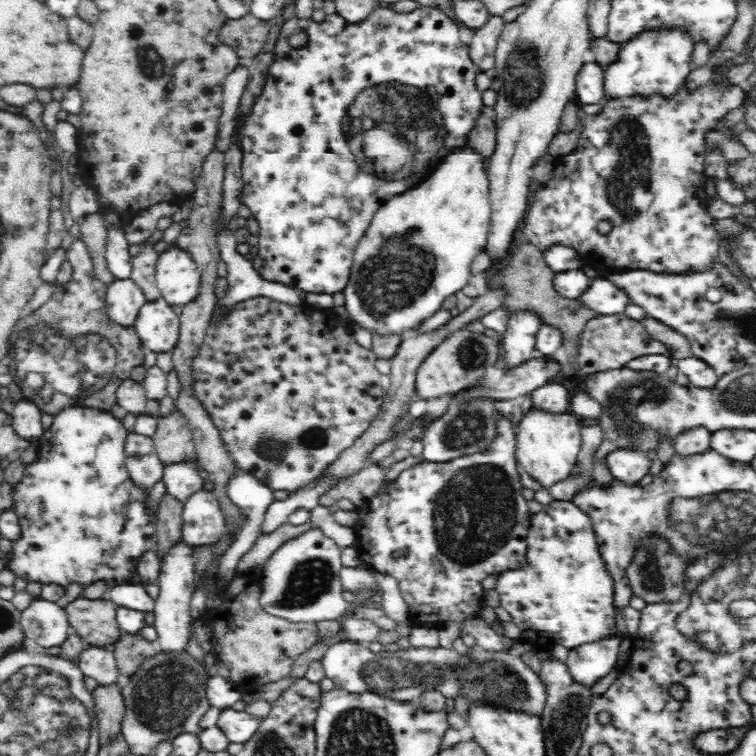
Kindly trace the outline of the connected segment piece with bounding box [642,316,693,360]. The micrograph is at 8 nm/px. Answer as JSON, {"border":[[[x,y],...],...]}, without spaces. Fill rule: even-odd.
{"border":[[[650,316],[644,318],[642,323],[644,323],[644,327],[646,327],[646,330],[654,340],[659,340],[666,345],[667,352],[669,352],[674,360],[693,355],[692,345],[690,345],[690,341],[682,332],[678,332],[674,327],[670,327]]]}

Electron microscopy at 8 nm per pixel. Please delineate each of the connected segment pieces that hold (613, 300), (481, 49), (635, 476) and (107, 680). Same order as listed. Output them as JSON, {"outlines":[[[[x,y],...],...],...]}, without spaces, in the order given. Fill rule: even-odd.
{"outlines":[[[[609,278],[591,279],[590,284],[577,299],[598,315],[613,315],[624,311],[630,302],[625,291]]],[[[491,15],[478,30],[474,31],[469,53],[472,61],[482,72],[492,69],[495,65],[496,45],[504,25],[502,16]]],[[[614,450],[606,456],[606,466],[613,478],[623,486],[634,486],[648,474],[651,460],[643,452]]],[[[90,646],[80,652],[78,666],[85,676],[94,678],[98,683],[107,685],[117,680],[119,670],[114,654],[103,646]]]]}

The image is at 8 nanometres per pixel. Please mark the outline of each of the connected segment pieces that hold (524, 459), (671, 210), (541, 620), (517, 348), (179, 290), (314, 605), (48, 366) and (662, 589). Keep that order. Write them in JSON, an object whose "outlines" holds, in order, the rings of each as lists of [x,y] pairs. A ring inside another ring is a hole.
{"outlines":[[[[530,409],[523,414],[516,433],[516,462],[542,486],[549,489],[556,482],[564,481],[577,462],[581,448],[580,422],[570,411],[564,414],[550,414],[541,410]]],[[[706,83],[691,92],[686,85],[675,98],[664,99],[662,97],[651,97],[650,99],[640,99],[633,97],[621,100],[605,99],[605,108],[595,116],[587,116],[585,127],[578,140],[576,148],[567,156],[562,158],[558,166],[552,170],[552,178],[546,184],[538,184],[532,202],[528,205],[528,214],[524,216],[522,222],[522,234],[530,245],[536,246],[541,251],[553,245],[563,245],[578,250],[578,252],[598,252],[604,258],[604,264],[615,268],[636,268],[656,271],[670,271],[679,273],[690,269],[703,269],[718,261],[719,233],[716,231],[716,219],[708,213],[708,198],[705,191],[705,182],[708,178],[705,175],[704,159],[705,153],[704,134],[718,122],[722,116],[743,105],[746,99],[746,91],[743,86],[730,86],[719,90],[713,83]]],[[[554,499],[531,516],[525,541],[525,563],[516,569],[503,570],[495,587],[500,594],[501,606],[512,614],[512,622],[518,629],[544,632],[546,638],[554,638],[556,644],[569,650],[616,636],[615,579],[600,554],[592,517],[573,500]]],[[[522,310],[510,314],[506,330],[499,339],[507,370],[520,366],[530,358],[534,350],[533,336],[542,322],[533,312]]],[[[175,244],[158,253],[155,279],[161,296],[176,309],[196,298],[201,284],[200,271],[192,255]]],[[[311,528],[280,546],[267,560],[263,569],[265,590],[261,597],[261,606],[267,608],[269,614],[278,614],[290,622],[336,621],[343,617],[349,608],[344,600],[344,588],[339,578],[343,548],[320,529]]],[[[82,237],[72,240],[67,260],[73,268],[72,278],[65,283],[56,283],[52,296],[38,309],[26,312],[12,331],[10,343],[15,353],[14,375],[22,389],[23,398],[38,401],[38,407],[44,413],[58,414],[70,403],[110,411],[117,404],[116,387],[122,384],[122,380],[130,379],[133,366],[143,364],[146,349],[133,326],[116,325],[105,316],[107,283],[102,282],[94,273],[90,250]]],[[[650,531],[637,540],[625,572],[633,595],[642,598],[646,604],[676,602],[684,592],[684,567],[685,558],[674,550],[672,543],[660,533]]]]}

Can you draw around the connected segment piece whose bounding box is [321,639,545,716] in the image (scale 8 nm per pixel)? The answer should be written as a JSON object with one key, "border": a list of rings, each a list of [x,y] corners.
{"border":[[[347,639],[333,645],[321,662],[326,677],[331,678],[335,686],[356,693],[372,691],[396,699],[412,700],[418,705],[424,689],[439,689],[446,698],[452,699],[462,691],[469,702],[482,699],[541,716],[545,701],[544,684],[538,673],[521,659],[524,651],[522,644],[514,642],[510,650],[501,652],[484,651],[475,646],[465,656],[460,656],[454,649],[444,648],[409,648],[396,653],[374,654],[367,645]]]}

